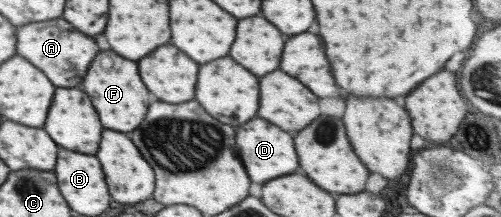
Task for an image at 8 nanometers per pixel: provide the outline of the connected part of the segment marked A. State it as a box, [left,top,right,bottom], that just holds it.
[16,18,97,88]

